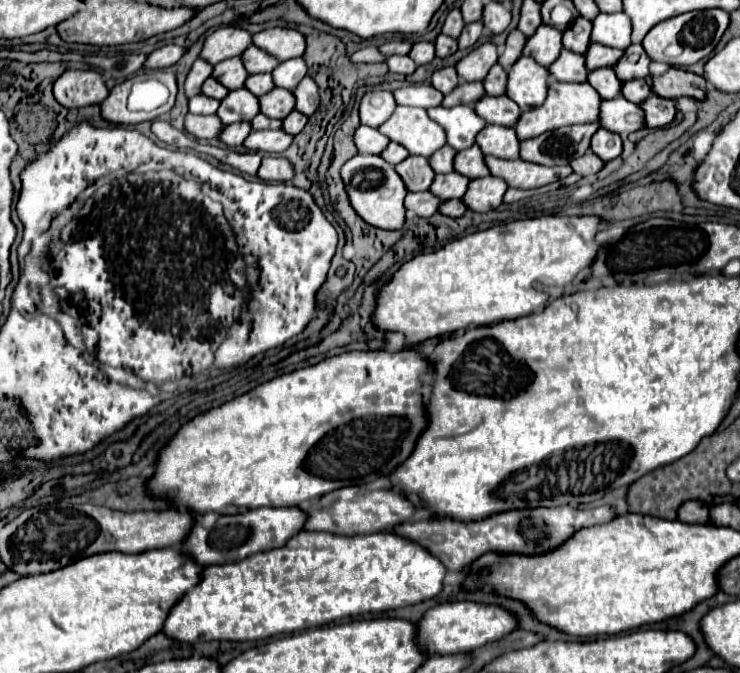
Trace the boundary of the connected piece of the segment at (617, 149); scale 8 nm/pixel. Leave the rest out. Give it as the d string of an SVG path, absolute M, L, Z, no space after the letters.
M600 128L598 134L594 134L594 138L592 138L592 150L604 162L610 162L622 154L622 138L620 138L620 134L614 134L606 128Z

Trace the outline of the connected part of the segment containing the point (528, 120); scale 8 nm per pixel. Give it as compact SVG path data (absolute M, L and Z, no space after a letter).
M550 80L550 90L548 90L548 98L540 108L528 110L522 114L522 118L518 120L516 126L516 134L522 140L540 136L544 132L550 130L558 130L562 126L574 126L574 124L600 124L600 104L602 98L600 94L588 84L568 84L568 82L558 82L558 80Z

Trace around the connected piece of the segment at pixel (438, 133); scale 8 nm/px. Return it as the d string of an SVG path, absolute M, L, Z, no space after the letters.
M398 106L380 128L392 142L402 144L410 154L430 158L436 150L446 146L446 132L438 126L424 108Z

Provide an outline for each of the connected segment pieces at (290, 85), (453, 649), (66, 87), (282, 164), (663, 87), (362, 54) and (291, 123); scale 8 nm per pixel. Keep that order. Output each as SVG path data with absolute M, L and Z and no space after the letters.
M304 58L286 60L282 62L282 66L278 66L278 70L272 72L274 84L278 88L288 88L288 90L294 90L294 86L298 86L306 74L308 74L308 64Z
M462 600L430 608L418 622L418 626L422 626L422 642L426 642L430 650L434 650L434 654L456 654L462 650L476 650L504 638L518 628L518 618L500 604Z
M68 70L54 84L56 100L66 108L84 108L108 98L108 88L96 70Z
M264 156L262 166L258 170L258 176L262 180L290 182L294 178L294 164L282 156Z
M670 68L662 76L652 78L654 92L662 98L682 98L690 96L696 100L706 98L706 78L684 68Z
M368 46L368 48L358 50L350 58L352 58L352 62L386 62L388 56L384 56L376 46Z
M294 110L290 116L284 118L284 126L282 126L282 128L284 128L288 134L298 134L298 132L306 126L306 122L308 122L308 116L302 114L302 112L298 112L298 110Z

